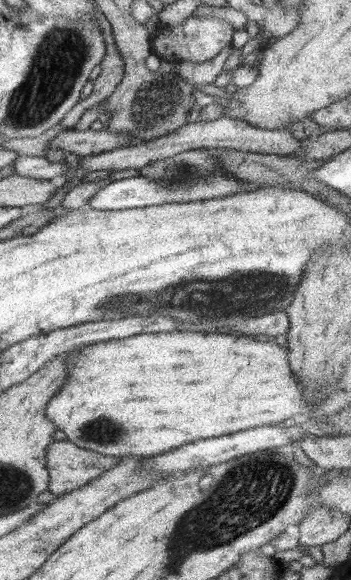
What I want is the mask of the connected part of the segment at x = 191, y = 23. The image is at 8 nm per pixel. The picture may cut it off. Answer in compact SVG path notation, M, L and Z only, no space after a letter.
M207 17L189 18L176 27L160 27L152 36L153 53L166 61L204 63L216 57L232 41L234 29L229 23Z

